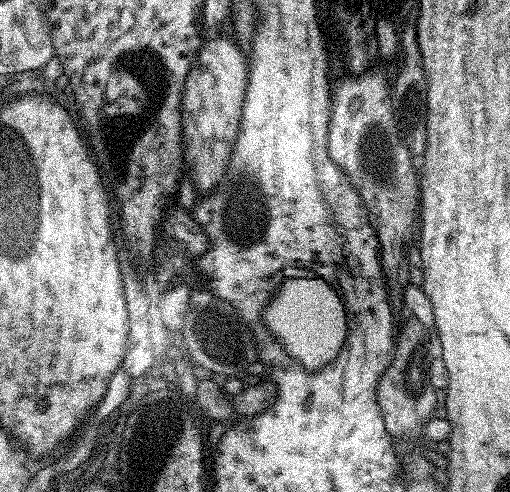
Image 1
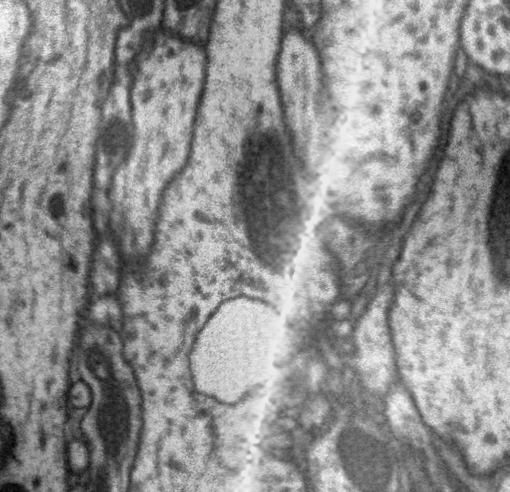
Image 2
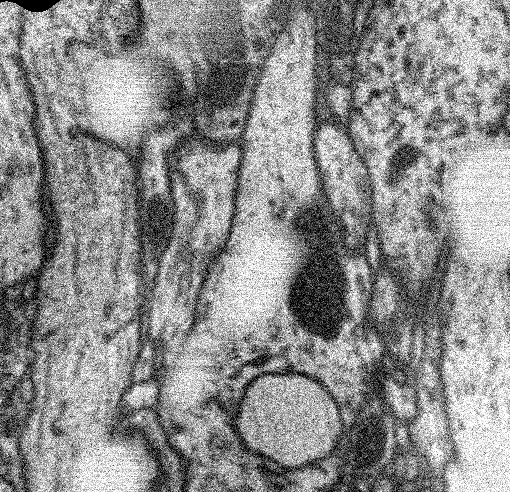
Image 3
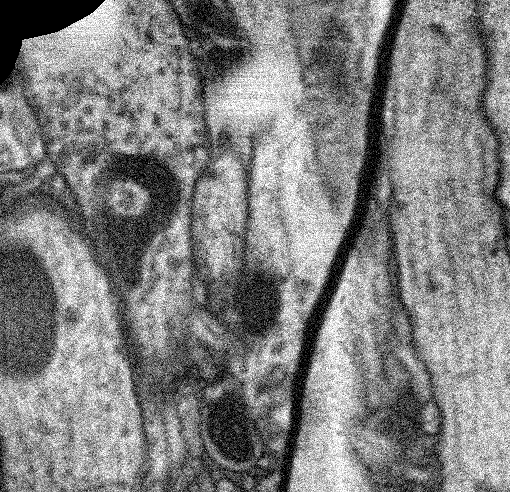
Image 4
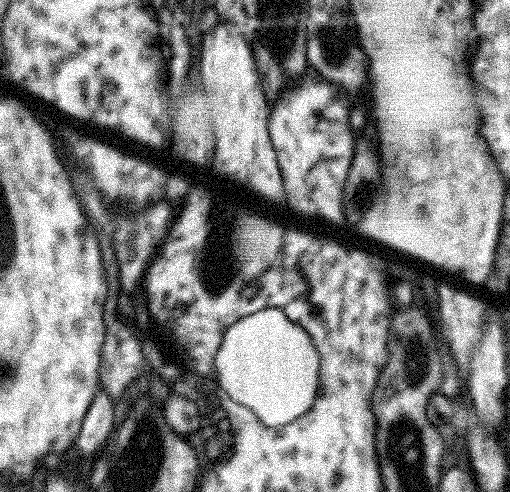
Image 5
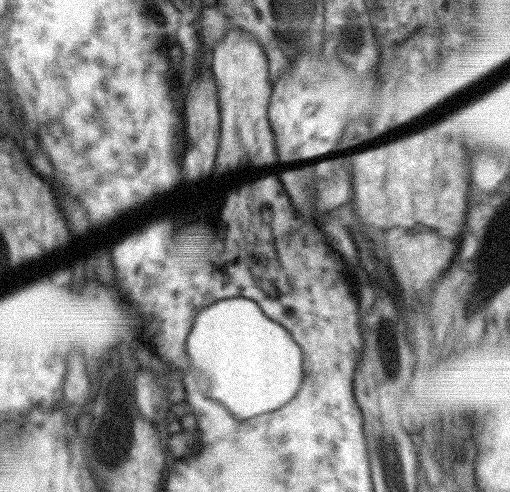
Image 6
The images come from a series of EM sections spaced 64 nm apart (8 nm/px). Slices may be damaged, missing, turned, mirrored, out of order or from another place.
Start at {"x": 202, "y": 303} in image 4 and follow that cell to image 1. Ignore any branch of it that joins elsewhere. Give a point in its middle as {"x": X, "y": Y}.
{"x": 187, "y": 195}

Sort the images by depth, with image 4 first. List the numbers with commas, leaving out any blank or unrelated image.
4, 1, 3, 2, 5, 6

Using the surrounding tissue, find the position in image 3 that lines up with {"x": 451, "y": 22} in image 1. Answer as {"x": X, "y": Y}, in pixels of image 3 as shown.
{"x": 108, "y": 145}

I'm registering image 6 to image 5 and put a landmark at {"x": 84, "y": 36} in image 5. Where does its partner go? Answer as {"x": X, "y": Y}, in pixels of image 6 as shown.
{"x": 84, "y": 52}

